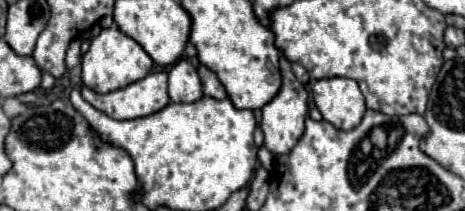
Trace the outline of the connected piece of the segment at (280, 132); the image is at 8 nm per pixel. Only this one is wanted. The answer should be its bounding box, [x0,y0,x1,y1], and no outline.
[261,57,307,155]

